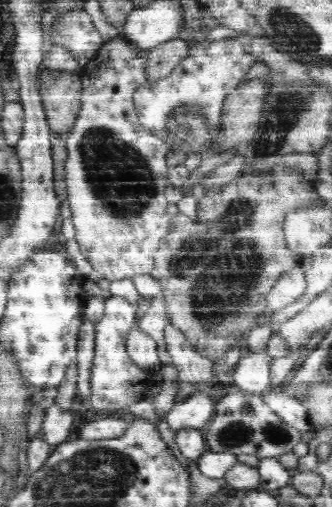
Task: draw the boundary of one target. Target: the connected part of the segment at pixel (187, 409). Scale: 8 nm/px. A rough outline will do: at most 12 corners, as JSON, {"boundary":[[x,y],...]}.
{"boundary":[[196,392],[172,406],[174,434],[206,428],[216,404]]}

